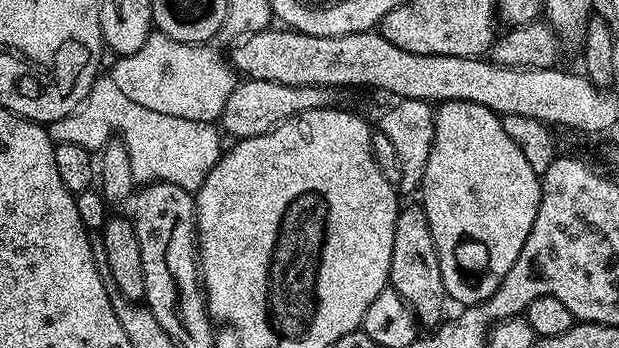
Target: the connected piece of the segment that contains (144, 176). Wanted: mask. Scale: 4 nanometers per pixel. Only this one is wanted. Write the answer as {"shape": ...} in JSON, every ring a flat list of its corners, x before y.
{"shape":[[100,76,89,88,82,104,69,116,50,123,46,127,46,131,51,137,52,143,81,144,81,148,99,152,108,142,112,141,114,134,111,133,114,130,127,130,125,145,131,157,131,163,137,168,137,178,140,183,146,184,156,180,172,182,195,192,198,191,199,185,207,178,208,172,215,167,215,163,221,157,220,131,218,129,215,131,215,128,209,122,194,122,177,116,165,116,161,112,153,112,149,108,141,108,141,104,133,104,133,100,129,100,129,96,125,96,125,92,121,92,121,88,117,88,117,84,110,76]]}

